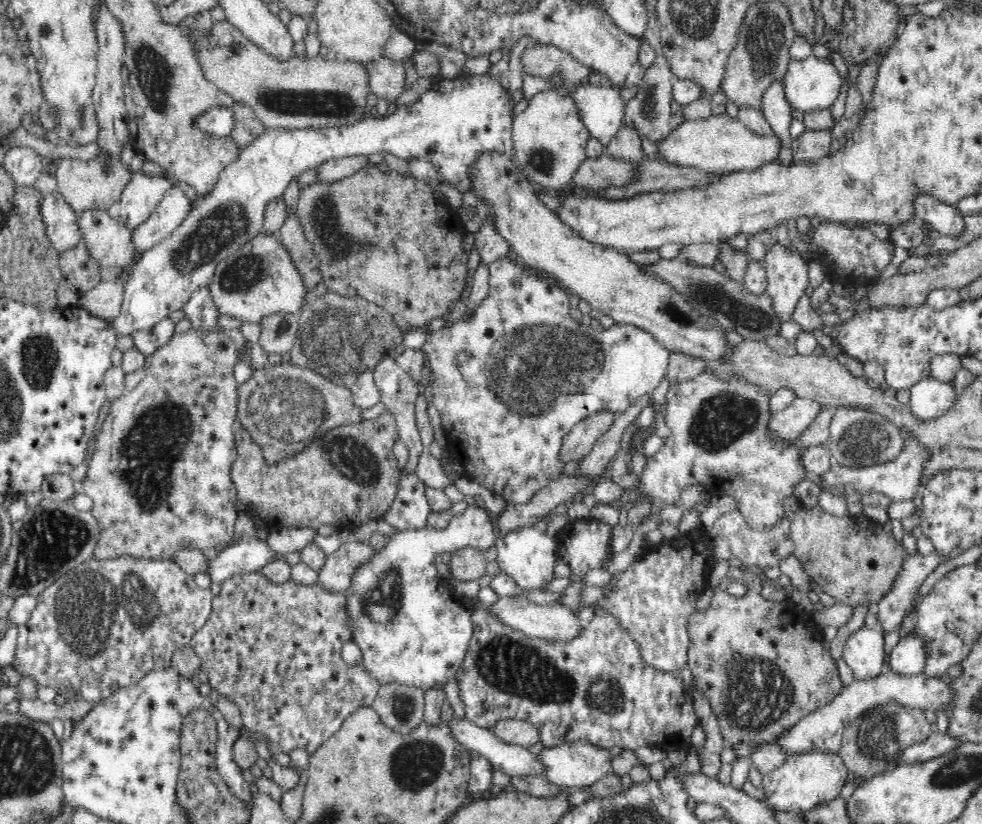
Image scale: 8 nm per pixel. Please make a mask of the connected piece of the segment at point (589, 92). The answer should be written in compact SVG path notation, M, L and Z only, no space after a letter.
M592 81L579 86L572 97L590 139L605 150L624 123L624 99L616 88Z

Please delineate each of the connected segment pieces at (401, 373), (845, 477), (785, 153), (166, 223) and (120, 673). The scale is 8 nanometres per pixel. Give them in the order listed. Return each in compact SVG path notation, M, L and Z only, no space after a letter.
M393 355L384 356L373 372L375 385L381 395L381 402L385 405L387 414L394 416L399 439L406 444L410 452L410 460L403 470L404 474L415 473L418 458L424 450L424 446L414 420L415 404L422 393L422 388L418 385L404 369L398 366Z
M900 427L900 434L903 438L904 446L901 450L901 454L896 456L894 461L882 464L873 465L862 468L850 468L838 465L835 461L832 463L832 468L828 474L824 474L824 482L826 486L850 486L854 488L856 492L864 494L868 490L880 492L882 495L888 497L890 502L900 501L913 501L916 498L918 489L924 486L921 479L925 476L925 465L928 464L929 459L933 455L934 448L927 448L922 446L922 442L914 438L914 435L910 435L910 431L902 429Z
M774 81L763 92L761 113L773 128L776 136L780 138L781 150L778 154L778 162L784 166L790 166L795 162L790 149L793 138L789 133L792 107L784 95L783 81Z
M175 183L152 214L141 225L133 228L130 239L136 251L146 252L170 237L192 208L193 203Z
M128 555L107 559L86 558L82 564L63 574L53 585L43 590L42 594L37 595L37 603L31 612L31 617L19 626L14 661L17 662L17 668L23 674L33 677L41 686L55 688L59 693L66 694L68 697L75 695L86 701L98 702L108 698L122 687L136 686L144 676L150 674L151 670L170 667L175 650L190 644L194 633L208 622L213 609L213 600L212 591L200 588L194 577L182 570L182 567L174 560L158 561L158 559L132 558Z

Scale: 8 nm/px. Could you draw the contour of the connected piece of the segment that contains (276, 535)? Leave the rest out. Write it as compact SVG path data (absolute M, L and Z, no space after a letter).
M309 527L272 529L267 542L274 552L281 554L286 554L286 552L300 553L306 546L314 545L313 539L317 535L317 530Z

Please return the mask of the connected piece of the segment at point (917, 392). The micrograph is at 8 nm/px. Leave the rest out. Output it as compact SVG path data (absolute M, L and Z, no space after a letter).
M926 377L914 383L911 391L912 412L927 422L942 418L955 404L956 388L938 379Z

